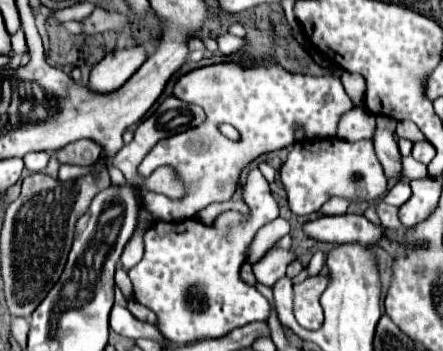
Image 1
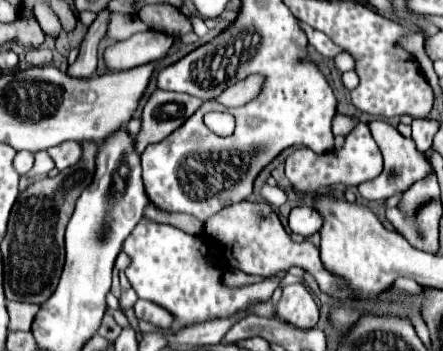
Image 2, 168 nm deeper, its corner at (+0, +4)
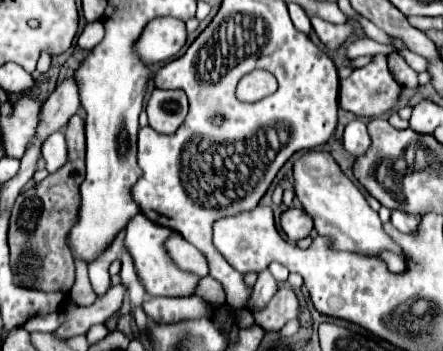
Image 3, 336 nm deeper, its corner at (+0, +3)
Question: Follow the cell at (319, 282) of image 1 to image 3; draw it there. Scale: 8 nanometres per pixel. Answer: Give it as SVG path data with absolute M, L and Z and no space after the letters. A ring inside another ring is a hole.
M279 288L263 312L253 314L255 322L265 330L281 330L289 320L301 318L301 304L293 288Z

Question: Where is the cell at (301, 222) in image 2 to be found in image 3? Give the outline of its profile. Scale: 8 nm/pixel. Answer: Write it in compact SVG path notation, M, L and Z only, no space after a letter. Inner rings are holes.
M289 208L283 212L281 216L281 228L287 234L289 240L297 242L303 240L311 234L313 230L313 218L309 218L309 214L305 214L305 210L297 210L297 208Z

